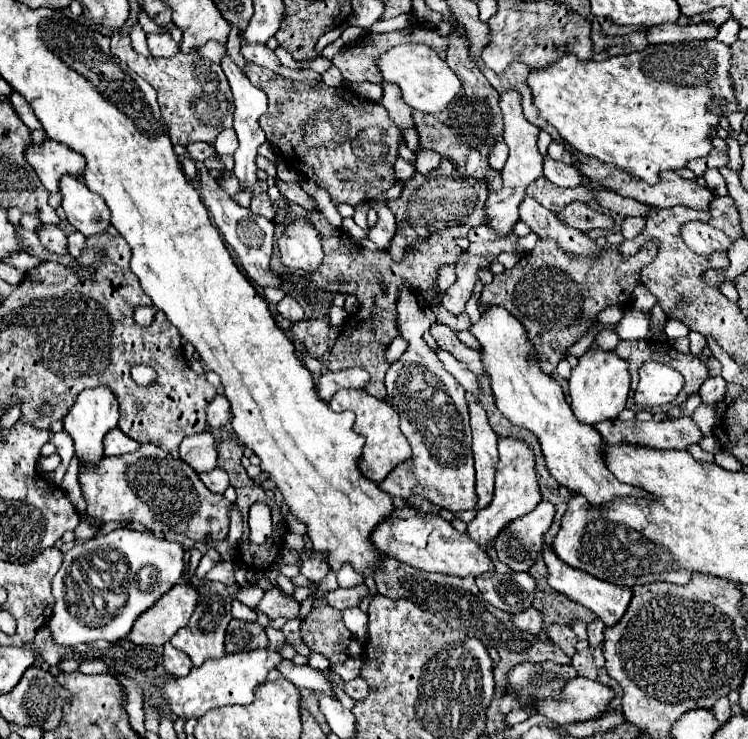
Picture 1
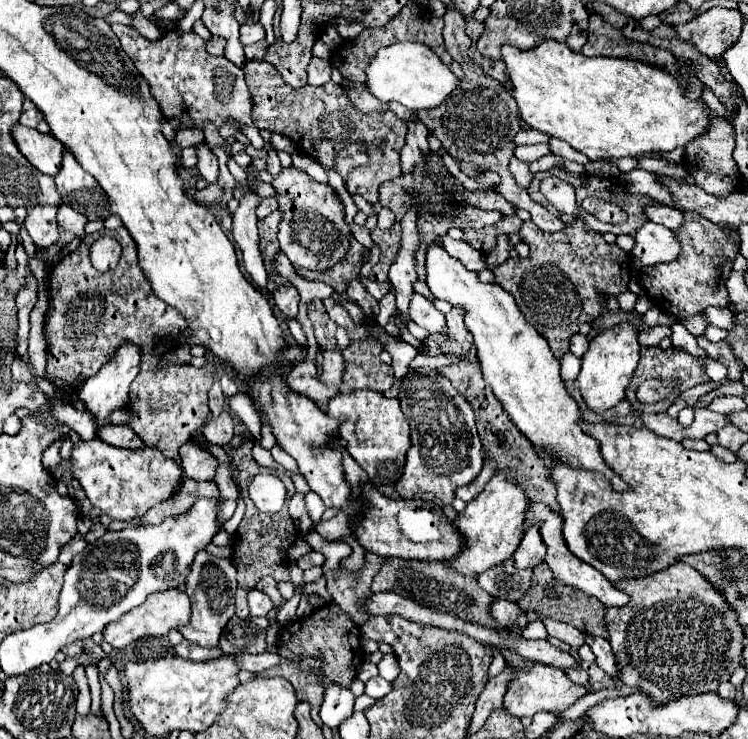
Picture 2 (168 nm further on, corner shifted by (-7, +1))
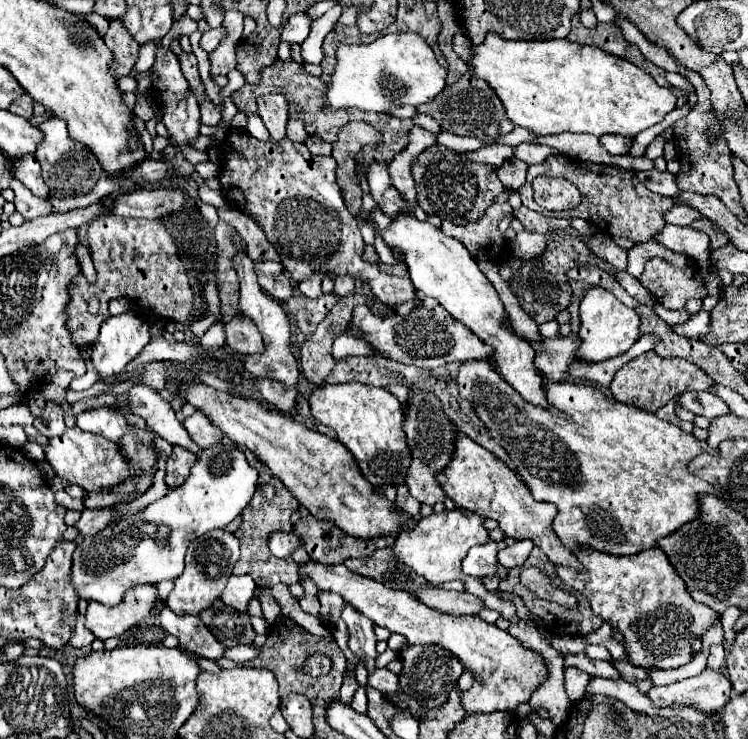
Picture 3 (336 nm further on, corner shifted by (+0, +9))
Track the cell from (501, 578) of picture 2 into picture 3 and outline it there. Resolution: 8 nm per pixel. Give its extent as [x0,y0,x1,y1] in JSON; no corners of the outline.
[462,540,506,576]

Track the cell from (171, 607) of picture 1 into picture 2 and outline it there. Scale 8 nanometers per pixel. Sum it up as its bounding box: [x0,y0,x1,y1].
[103,588,191,648]

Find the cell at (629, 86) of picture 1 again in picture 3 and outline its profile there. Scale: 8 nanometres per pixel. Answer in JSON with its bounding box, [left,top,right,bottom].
[468,32,676,138]

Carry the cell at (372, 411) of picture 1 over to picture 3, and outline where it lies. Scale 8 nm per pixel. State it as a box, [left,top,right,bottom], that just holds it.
[308,382,410,486]

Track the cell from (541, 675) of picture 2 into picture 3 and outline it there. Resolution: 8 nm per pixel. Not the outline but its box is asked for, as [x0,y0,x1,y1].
[298,560,548,716]

